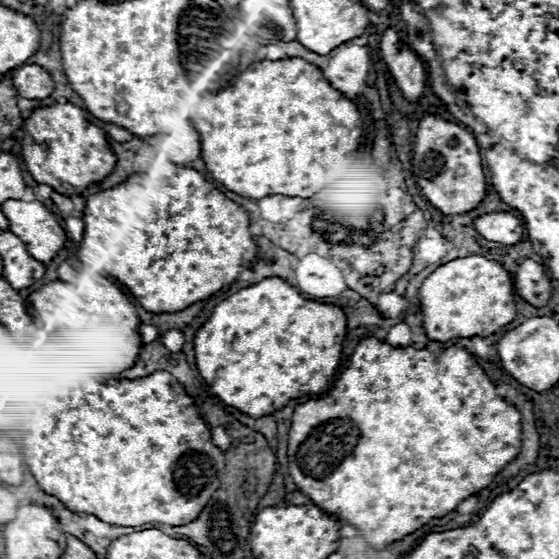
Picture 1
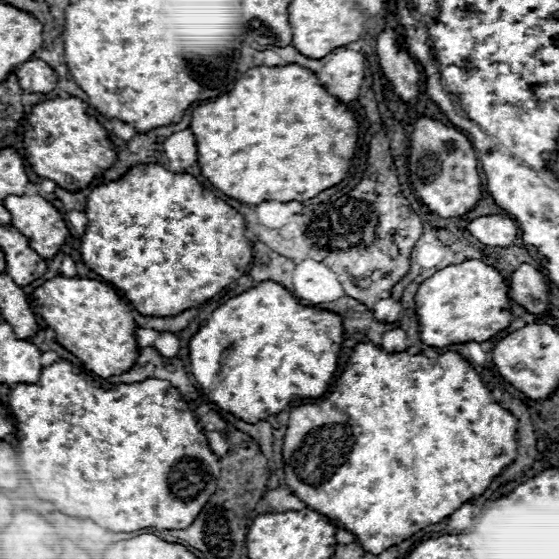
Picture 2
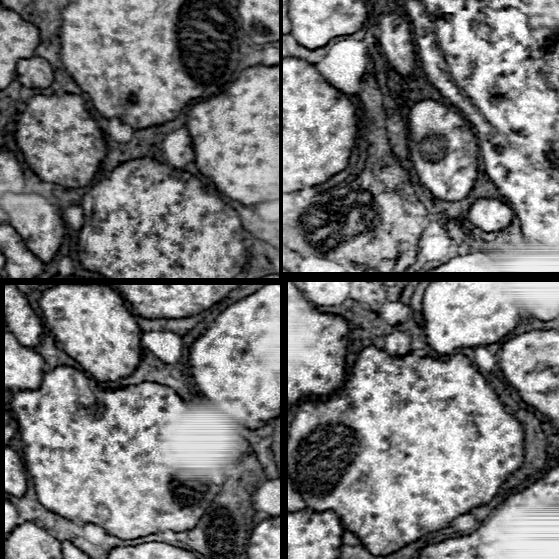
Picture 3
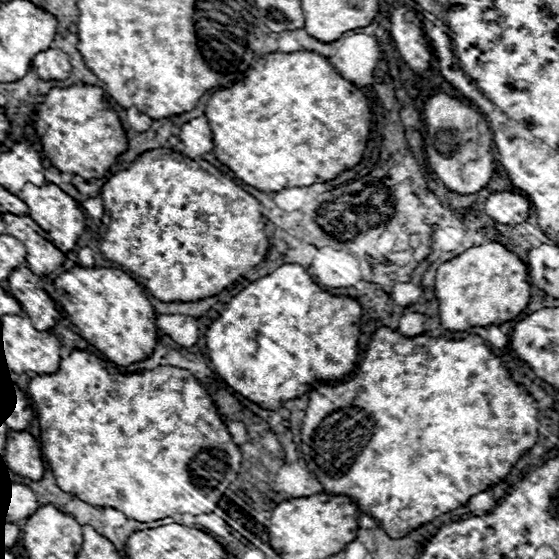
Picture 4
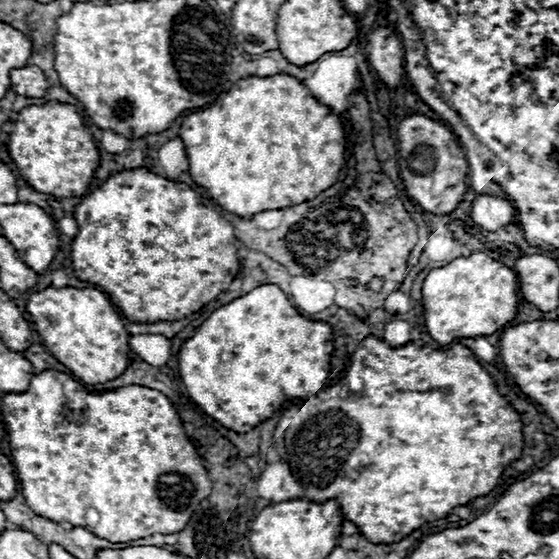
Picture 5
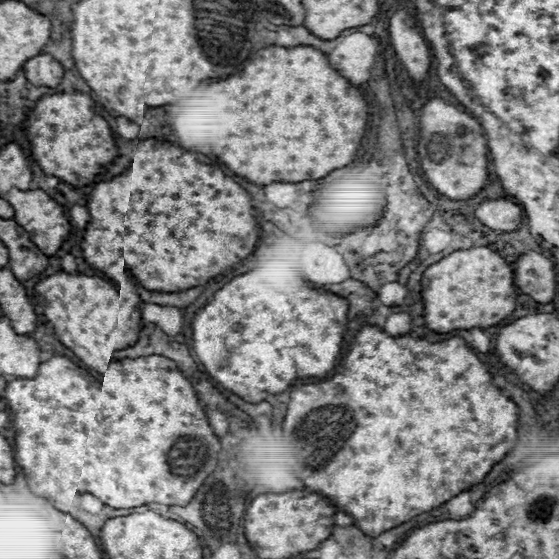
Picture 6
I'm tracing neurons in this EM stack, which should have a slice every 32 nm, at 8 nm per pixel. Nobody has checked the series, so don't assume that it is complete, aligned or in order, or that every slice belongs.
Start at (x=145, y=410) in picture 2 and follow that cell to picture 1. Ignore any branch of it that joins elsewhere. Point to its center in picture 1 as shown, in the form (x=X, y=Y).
(x=133, y=452)

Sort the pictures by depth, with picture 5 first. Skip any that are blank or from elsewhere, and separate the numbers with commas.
5, 3, 4, 6, 2, 1

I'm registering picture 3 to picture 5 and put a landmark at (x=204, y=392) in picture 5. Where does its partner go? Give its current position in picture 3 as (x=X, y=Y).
(x=216, y=389)

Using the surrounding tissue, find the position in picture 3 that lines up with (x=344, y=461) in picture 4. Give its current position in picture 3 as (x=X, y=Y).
(x=330, y=478)

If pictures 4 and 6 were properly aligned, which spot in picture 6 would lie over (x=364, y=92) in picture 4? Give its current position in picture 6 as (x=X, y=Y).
(x=360, y=90)

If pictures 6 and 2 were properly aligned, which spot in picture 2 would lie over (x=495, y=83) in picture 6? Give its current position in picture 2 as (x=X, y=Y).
(x=483, y=96)

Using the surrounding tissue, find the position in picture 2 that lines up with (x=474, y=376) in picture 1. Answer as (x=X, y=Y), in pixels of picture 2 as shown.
(x=471, y=381)

